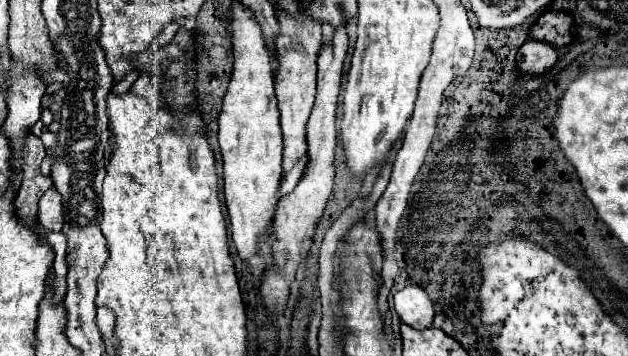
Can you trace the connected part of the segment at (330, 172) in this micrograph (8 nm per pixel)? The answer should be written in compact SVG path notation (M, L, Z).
M340 26L334 30L334 36L330 42L324 42L318 54L318 90L316 90L316 102L308 120L308 154L310 154L310 164L306 170L306 176L298 182L292 194L280 198L278 202L278 218L274 218L274 234L276 242L272 246L278 270L268 270L262 286L260 286L260 298L266 306L272 310L282 312L288 304L288 294L290 294L290 284L296 278L298 266L302 262L304 250L306 250L306 240L312 240L316 222L324 212L326 200L332 192L334 184L334 156L336 156L336 108L338 108L338 94L340 94L340 84L342 84L342 66L344 58L348 52L348 34L346 26Z

